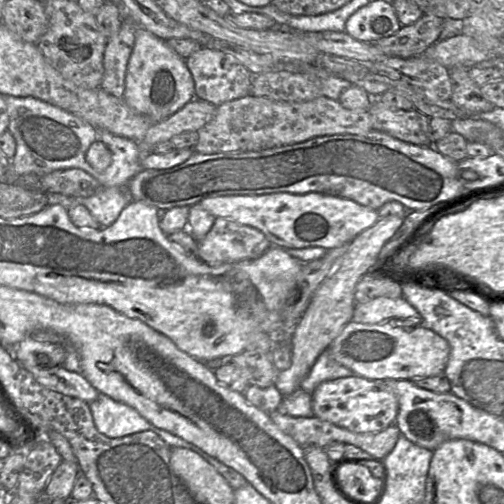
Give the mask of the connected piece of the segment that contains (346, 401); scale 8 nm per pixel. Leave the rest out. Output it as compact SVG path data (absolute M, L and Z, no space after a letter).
M353 375L321 383L311 394L313 415L323 421L356 433L377 433L392 424L398 414L396 395L384 380Z

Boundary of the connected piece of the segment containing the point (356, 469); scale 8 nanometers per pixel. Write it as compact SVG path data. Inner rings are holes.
M348 461L335 467L334 478L342 490L363 501L371 501L377 495L381 484L367 466Z

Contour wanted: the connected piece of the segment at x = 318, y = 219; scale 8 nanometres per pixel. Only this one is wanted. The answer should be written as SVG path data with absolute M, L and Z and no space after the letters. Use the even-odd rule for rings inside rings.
M310 192L306 194L272 193L263 195L224 195L206 198L198 203L213 216L233 220L261 231L273 246L280 248L322 247L326 250L350 243L357 235L373 226L379 219L378 211L352 200Z

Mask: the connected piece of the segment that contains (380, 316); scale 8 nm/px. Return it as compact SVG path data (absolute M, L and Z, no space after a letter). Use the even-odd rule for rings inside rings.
M378 297L364 304L355 304L352 321L363 324L398 323L404 327L416 327L422 324L422 317L403 297Z

